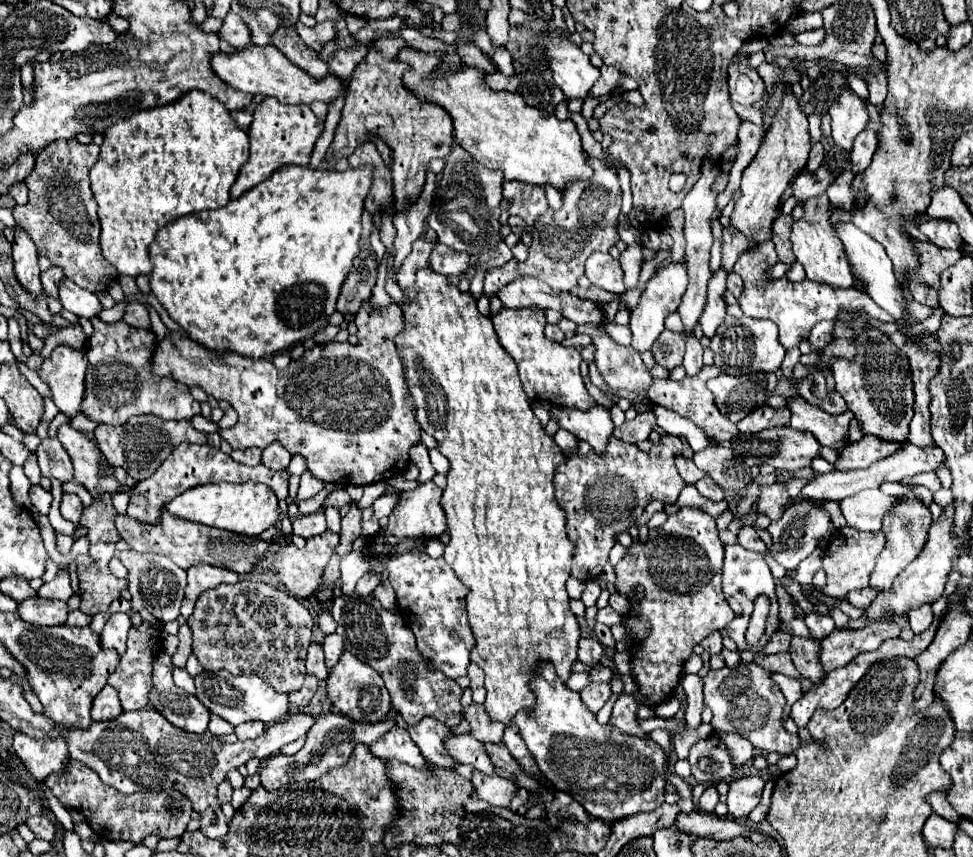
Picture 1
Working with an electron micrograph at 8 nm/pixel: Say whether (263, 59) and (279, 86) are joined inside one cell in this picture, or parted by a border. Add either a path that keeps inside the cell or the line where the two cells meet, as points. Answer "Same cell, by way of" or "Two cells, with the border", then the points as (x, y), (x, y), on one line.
Same cell, by way of (264, 74)

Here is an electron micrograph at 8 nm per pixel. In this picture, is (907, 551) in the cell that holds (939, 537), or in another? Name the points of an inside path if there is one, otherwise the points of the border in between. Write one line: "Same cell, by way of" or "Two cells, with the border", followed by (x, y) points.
Two cells, with the border (879, 592), (891, 589), (896, 577), (918, 557), (924, 548), (925, 542), (928, 542), (929, 528), (932, 523)

